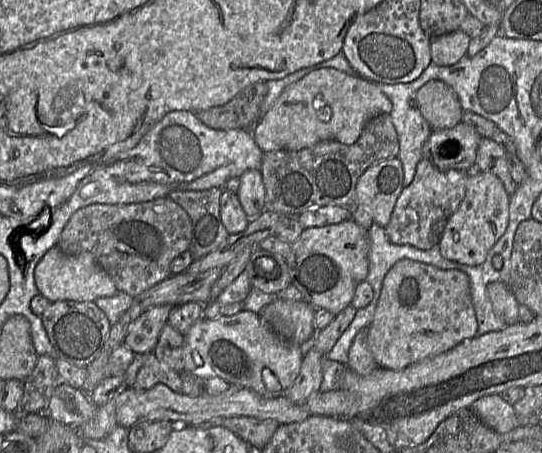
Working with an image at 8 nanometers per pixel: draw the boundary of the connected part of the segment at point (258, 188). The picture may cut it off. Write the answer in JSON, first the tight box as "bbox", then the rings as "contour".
{"bbox":[236,170,265,219],"contour":[[[247,170],[240,176],[240,180],[240,188],[236,193],[246,215],[253,219],[265,209],[265,187],[261,170]]]}

